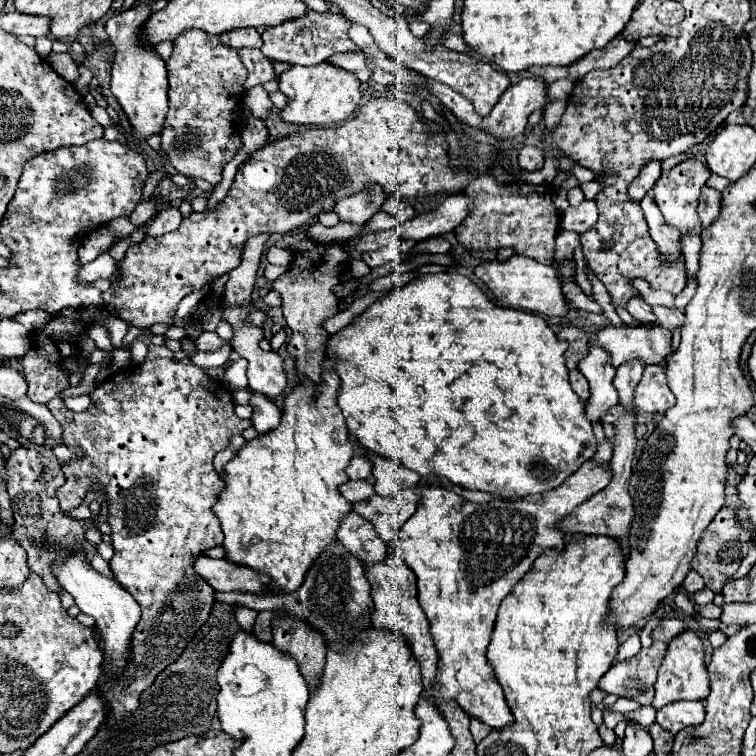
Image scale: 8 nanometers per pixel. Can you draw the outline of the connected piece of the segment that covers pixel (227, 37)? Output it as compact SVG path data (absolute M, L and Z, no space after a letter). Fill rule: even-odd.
M236 28L230 32L224 32L218 36L222 44L228 44L232 48L260 48L262 46L262 36L256 28Z

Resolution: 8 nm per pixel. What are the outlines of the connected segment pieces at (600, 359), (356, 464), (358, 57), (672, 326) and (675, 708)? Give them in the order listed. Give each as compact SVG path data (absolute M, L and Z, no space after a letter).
M592 348L590 354L578 364L578 370L590 382L590 398L584 414L592 424L600 422L610 408L618 406L618 390L612 382L616 368L608 362L608 354L604 354L604 350Z
M354 456L346 468L346 474L350 480L366 480L370 476L370 470L372 470L372 464L368 458Z
M362 50L358 52L344 52L344 54L334 54L332 58L328 58L328 62L344 68L344 70L350 70L358 76L360 82L368 82L370 80L370 74L372 74L372 58L368 58Z
M652 306L652 312L654 312L654 316L656 316L656 322L658 322L662 328L670 330L670 332L674 332L676 328L680 328L682 322L684 322L684 314L682 314L680 310L676 310L676 308Z
M680 700L680 702L672 702L666 704L664 708L658 710L656 722L670 730L672 734L680 732L686 726L694 726L700 724L704 720L704 704L698 702L688 702L688 700Z

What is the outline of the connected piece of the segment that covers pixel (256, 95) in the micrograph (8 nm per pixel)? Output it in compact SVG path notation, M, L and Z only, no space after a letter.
M254 86L254 88L246 90L244 92L244 102L248 104L250 112L260 120L266 120L274 112L274 104L272 104L268 92L262 86Z

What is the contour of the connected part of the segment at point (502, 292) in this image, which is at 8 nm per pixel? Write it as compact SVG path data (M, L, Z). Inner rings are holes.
M514 254L504 262L500 262L498 258L482 260L474 268L474 272L496 294L496 298L510 308L538 312L538 314L546 314L546 316L564 316L568 310L568 304L562 296L560 280L556 276L554 266L540 264L534 258L528 258L522 254Z

